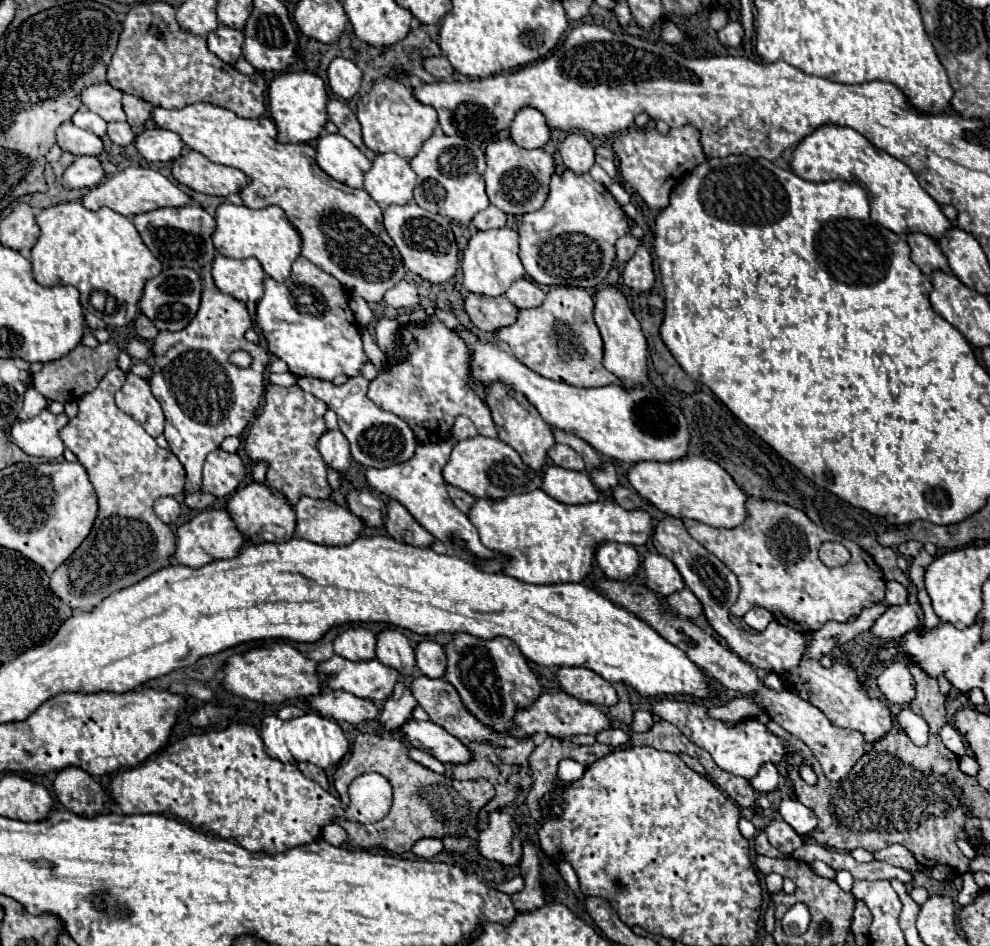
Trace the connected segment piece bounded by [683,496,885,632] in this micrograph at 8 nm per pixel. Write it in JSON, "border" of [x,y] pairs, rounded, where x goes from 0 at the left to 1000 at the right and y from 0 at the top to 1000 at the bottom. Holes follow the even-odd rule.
{"border":[[[757,524],[755,526],[755,550],[751,550],[751,554],[746,554],[746,558],[718,558],[704,550],[692,550],[690,554],[692,554],[694,562],[708,577],[712,577],[734,600],[738,600],[738,605],[742,605],[742,609],[746,613],[746,622],[748,622],[744,636],[738,641],[738,649],[742,649],[742,651],[751,651],[761,641],[771,641],[783,651],[783,655],[787,660],[801,664],[805,668],[819,668],[837,655],[858,658],[874,641],[880,641],[894,630],[892,605],[888,605],[888,598],[884,596],[884,592],[880,592],[880,588],[876,584],[872,584],[872,579],[868,579],[860,571],[854,571],[849,567],[835,562],[833,558],[827,558],[823,552],[817,550],[817,545],[813,541],[799,537],[797,533],[787,533],[785,529],[763,529],[761,524]],[[837,571],[849,573],[860,584],[860,592],[854,598],[835,600],[827,592],[825,584],[827,584],[829,575],[837,573]]]}

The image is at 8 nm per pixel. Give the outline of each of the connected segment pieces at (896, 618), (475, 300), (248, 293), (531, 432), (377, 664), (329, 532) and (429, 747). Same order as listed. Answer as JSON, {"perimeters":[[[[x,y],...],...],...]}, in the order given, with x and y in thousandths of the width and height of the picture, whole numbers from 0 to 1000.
{"perimeters":[[[[916,636],[916,638],[910,638],[908,643],[896,643],[896,647],[886,653],[880,668],[888,677],[902,679],[902,677],[908,677],[914,668],[928,664],[928,660],[932,660],[930,638]]],[[[480,309],[470,311],[468,326],[476,340],[488,351],[502,351],[504,347],[518,342],[524,330],[512,313],[484,313]]],[[[219,271],[215,277],[215,294],[217,302],[223,309],[233,311],[247,321],[258,321],[266,313],[268,288],[258,273],[237,275],[229,271]]],[[[496,406],[496,410],[492,410],[490,414],[490,427],[496,433],[504,463],[518,476],[522,476],[532,493],[546,497],[553,484],[553,476],[561,469],[561,465],[557,450],[544,440],[544,436],[540,436],[540,429],[530,419],[524,419],[524,414],[516,414],[512,406]]],[[[338,691],[330,700],[322,702],[322,710],[334,715],[330,719],[332,727],[348,729],[377,742],[389,742],[403,719],[403,710],[391,706],[383,696],[357,700]]],[[[306,524],[298,533],[300,567],[318,575],[355,575],[359,567],[371,558],[369,550],[359,545],[353,537],[338,533],[334,526],[320,529]]],[[[415,759],[415,761],[411,761],[411,765],[407,765],[405,776],[413,789],[433,795],[447,808],[472,805],[476,799],[466,782],[462,782],[460,778],[456,778],[454,774],[449,774],[435,761],[425,763],[425,761]]]]}

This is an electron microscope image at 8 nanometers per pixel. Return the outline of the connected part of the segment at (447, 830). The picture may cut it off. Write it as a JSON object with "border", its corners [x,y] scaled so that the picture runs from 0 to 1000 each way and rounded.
{"border":[[[363,776],[357,784],[353,803],[346,803],[336,818],[338,835],[342,837],[346,856],[351,854],[351,831],[357,822],[367,816],[383,816],[397,831],[395,858],[379,871],[363,871],[342,867],[351,879],[351,888],[359,896],[389,896],[395,903],[407,903],[417,896],[423,886],[437,884],[447,886],[449,882],[466,884],[482,867],[482,858],[500,841],[500,833],[494,825],[470,825],[464,827],[449,818],[439,818],[425,808],[411,801],[411,789],[401,780],[387,780],[383,776]]]}

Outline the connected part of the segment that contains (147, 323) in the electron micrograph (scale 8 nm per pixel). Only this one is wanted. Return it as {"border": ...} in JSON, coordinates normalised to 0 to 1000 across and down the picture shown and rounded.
{"border":[[[144,332],[138,334],[138,338],[136,338],[136,347],[138,347],[140,355],[146,357],[146,359],[155,359],[157,353],[159,353],[157,342],[153,342],[153,338],[148,338],[148,334],[144,334]]]}

